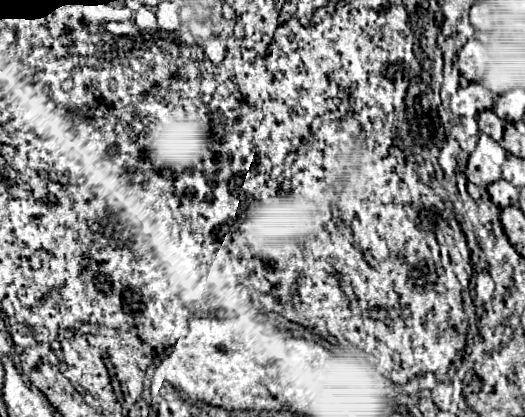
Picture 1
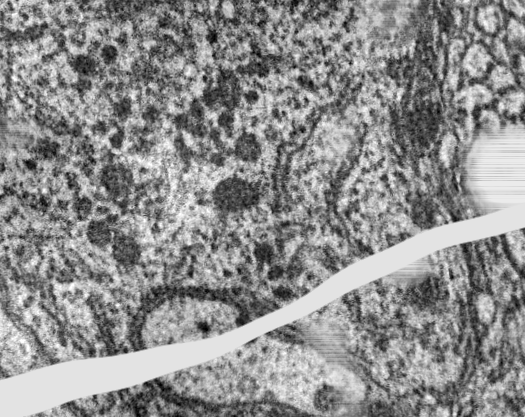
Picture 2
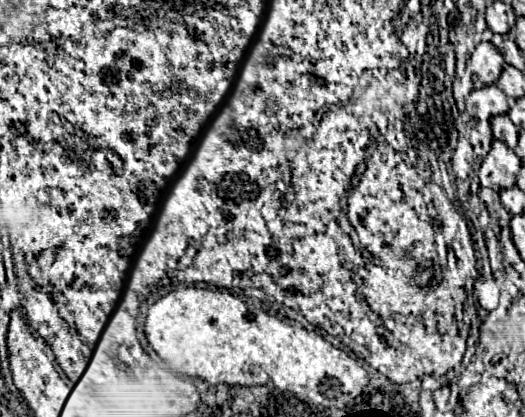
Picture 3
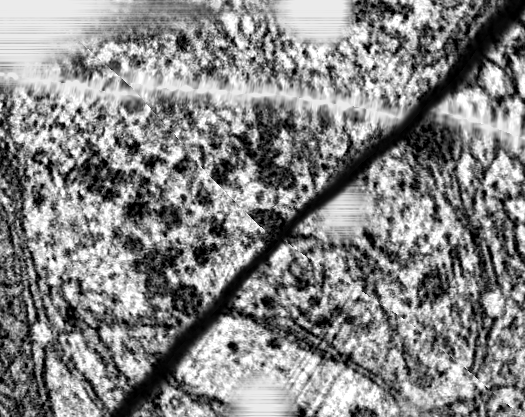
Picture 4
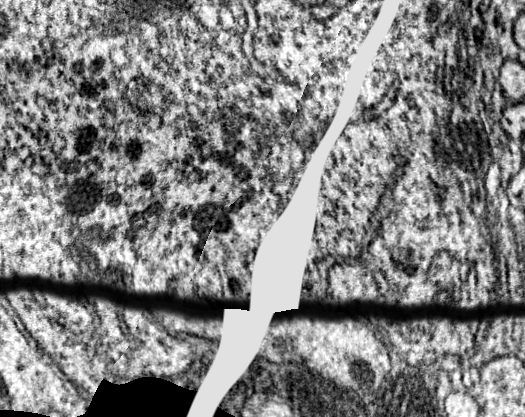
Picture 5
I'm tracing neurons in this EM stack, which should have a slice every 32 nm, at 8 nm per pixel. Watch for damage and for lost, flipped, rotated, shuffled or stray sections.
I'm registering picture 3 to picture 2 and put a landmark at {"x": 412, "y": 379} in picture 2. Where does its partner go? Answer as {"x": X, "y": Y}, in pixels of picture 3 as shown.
{"x": 412, "y": 364}

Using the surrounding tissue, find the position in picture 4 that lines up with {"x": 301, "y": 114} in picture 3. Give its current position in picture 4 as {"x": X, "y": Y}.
{"x": 335, "y": 154}

